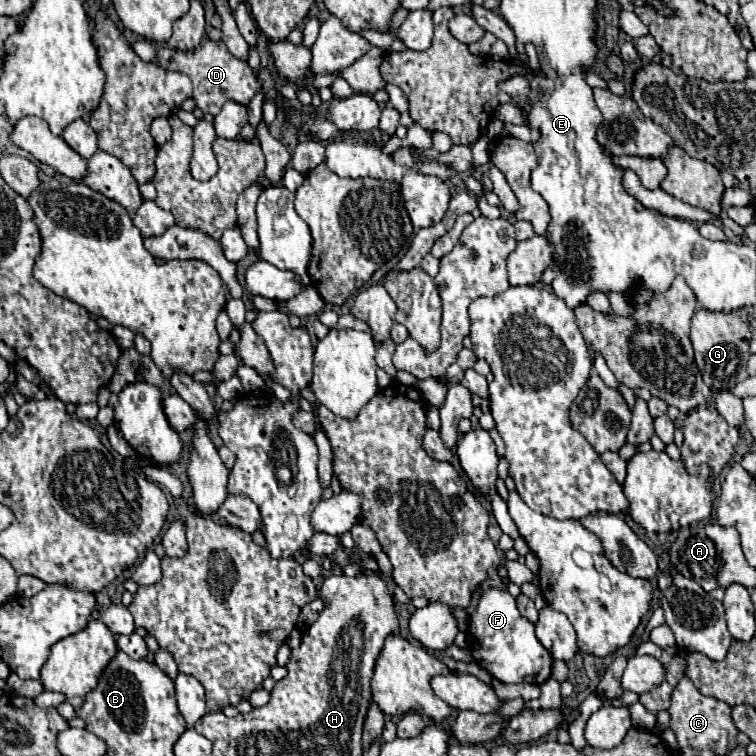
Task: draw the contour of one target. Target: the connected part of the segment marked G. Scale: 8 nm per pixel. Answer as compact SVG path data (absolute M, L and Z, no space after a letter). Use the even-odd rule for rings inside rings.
M703 307L695 311L691 321L691 343L695 349L695 363L707 387L731 391L739 381L747 379L745 365L749 359L749 341L751 329L735 311L721 313Z

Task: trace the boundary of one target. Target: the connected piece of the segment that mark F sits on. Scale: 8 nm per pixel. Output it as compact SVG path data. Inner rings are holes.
M491 587L483 591L475 607L475 613L471 613L469 617L469 627L465 635L467 635L467 649L473 661L501 683L541 685L551 675L551 663L553 663L551 655L537 641L535 625L519 613L517 603L507 589Z

